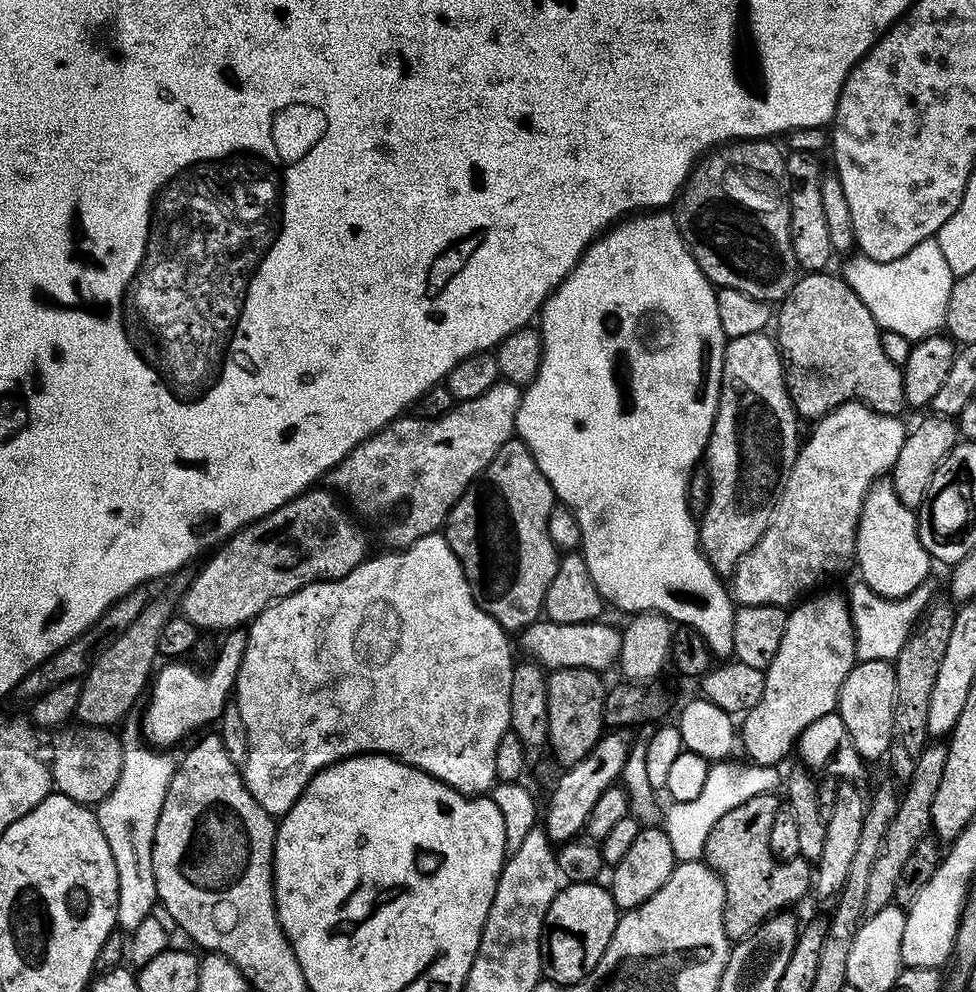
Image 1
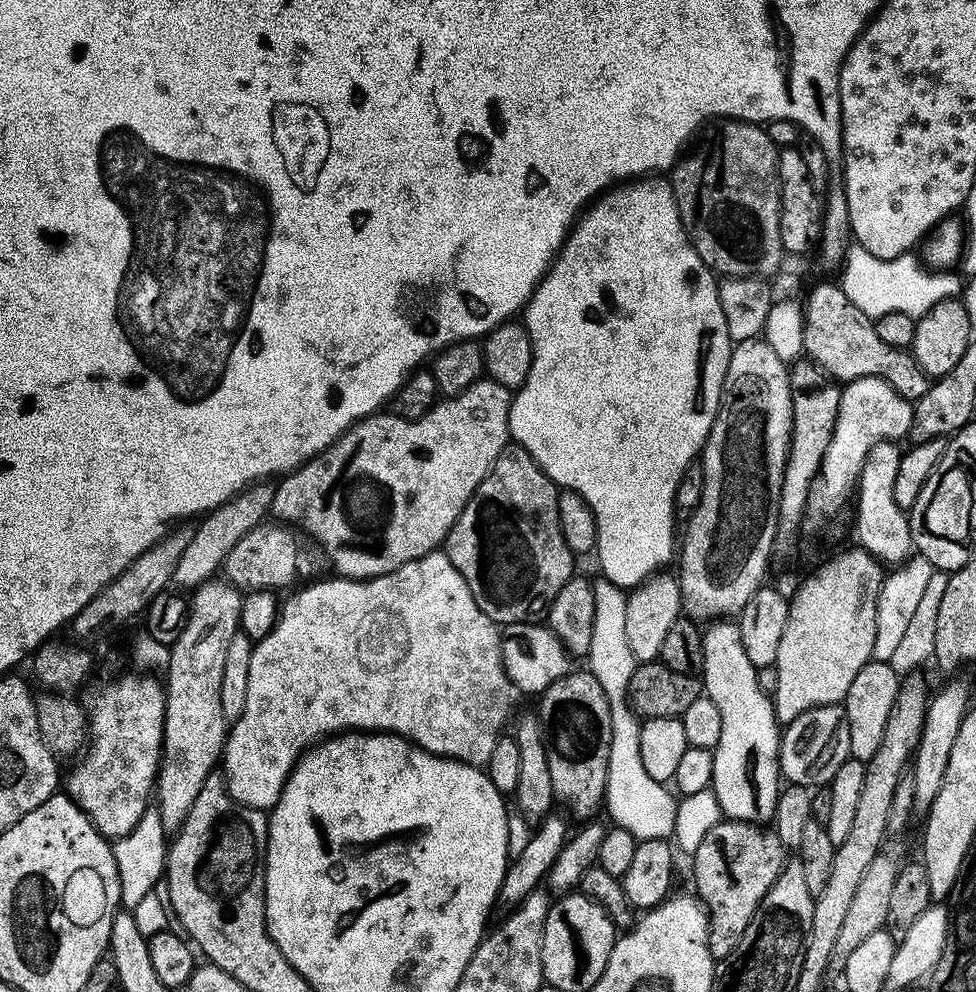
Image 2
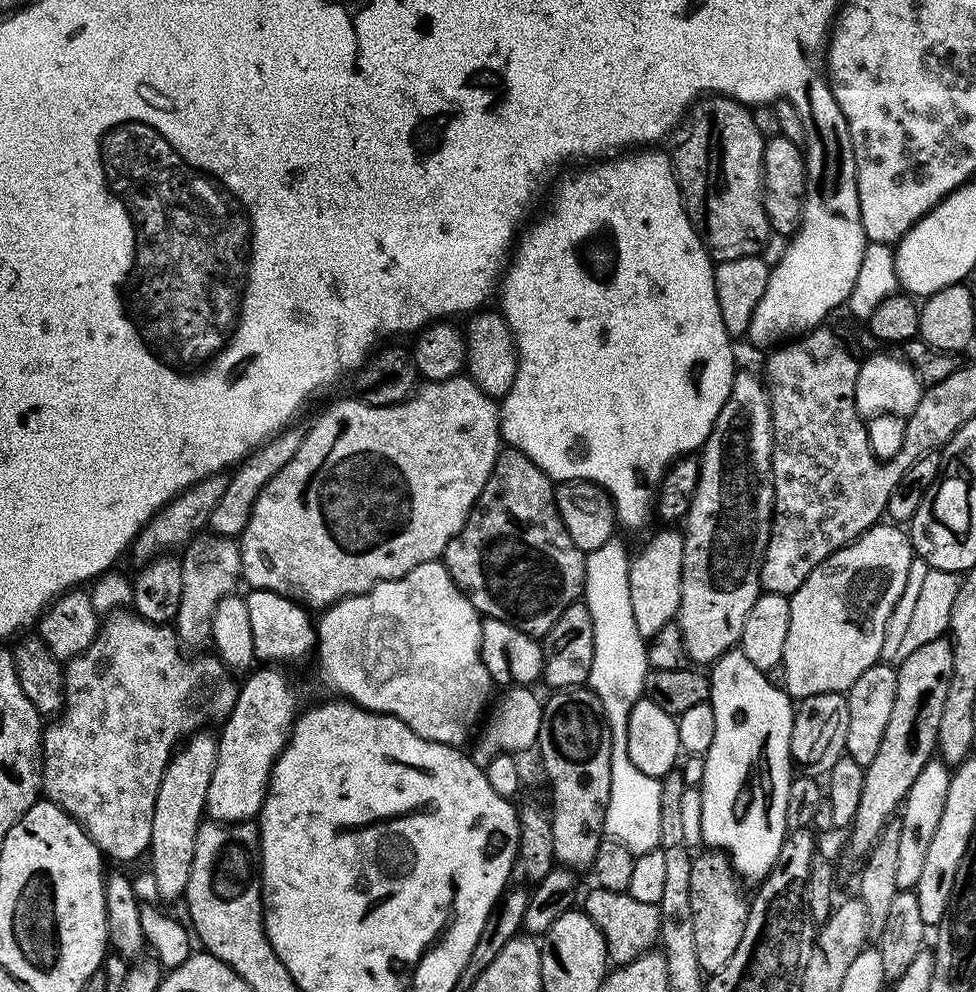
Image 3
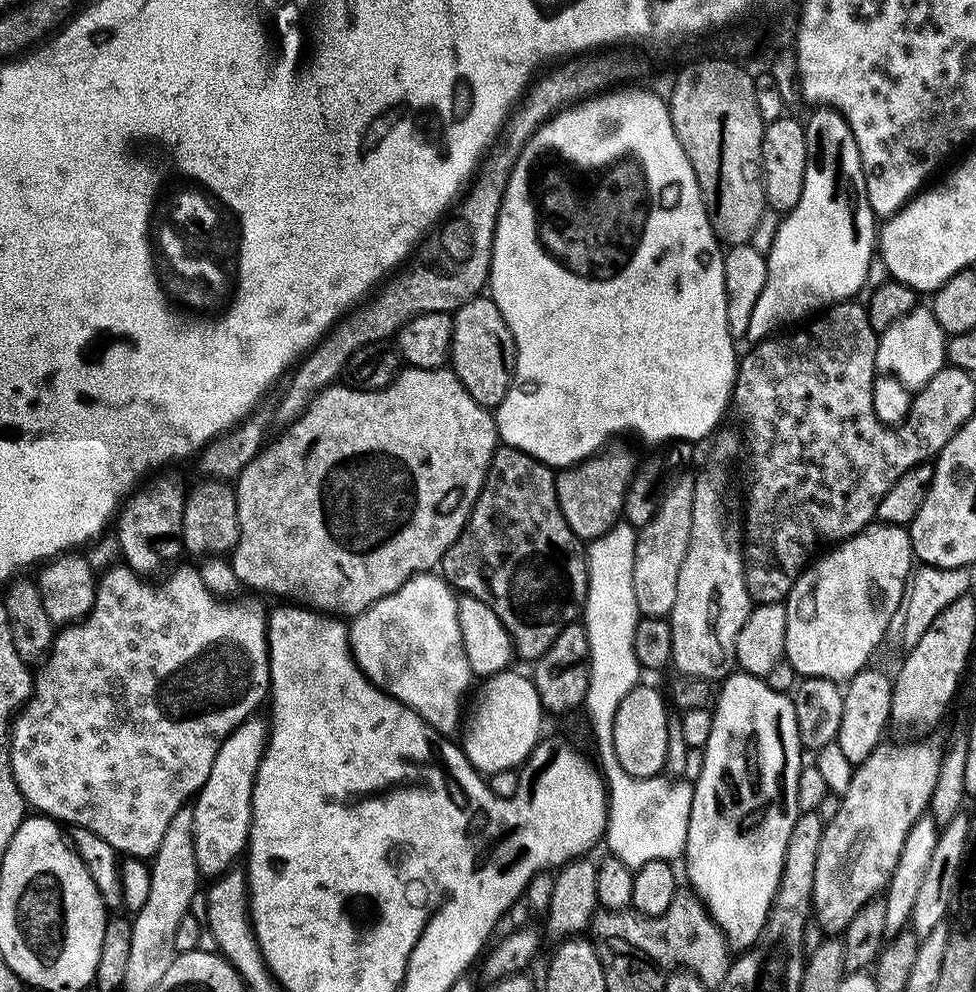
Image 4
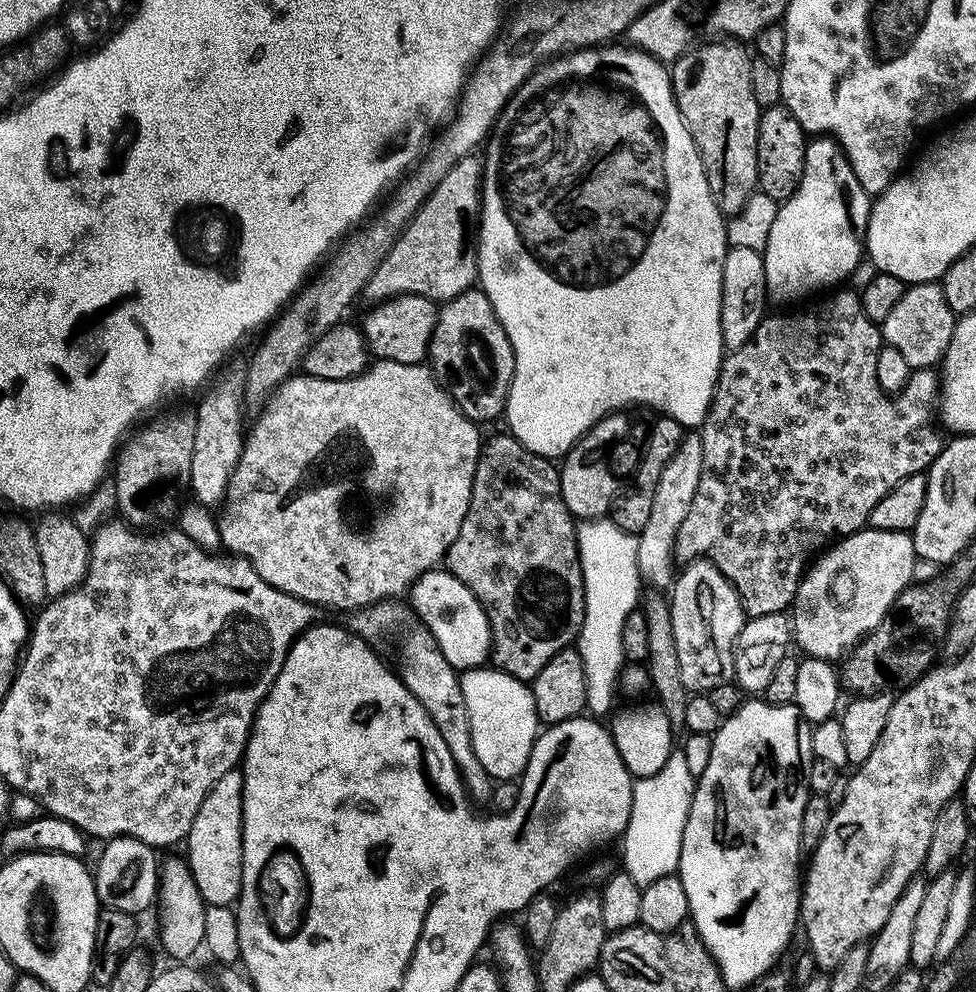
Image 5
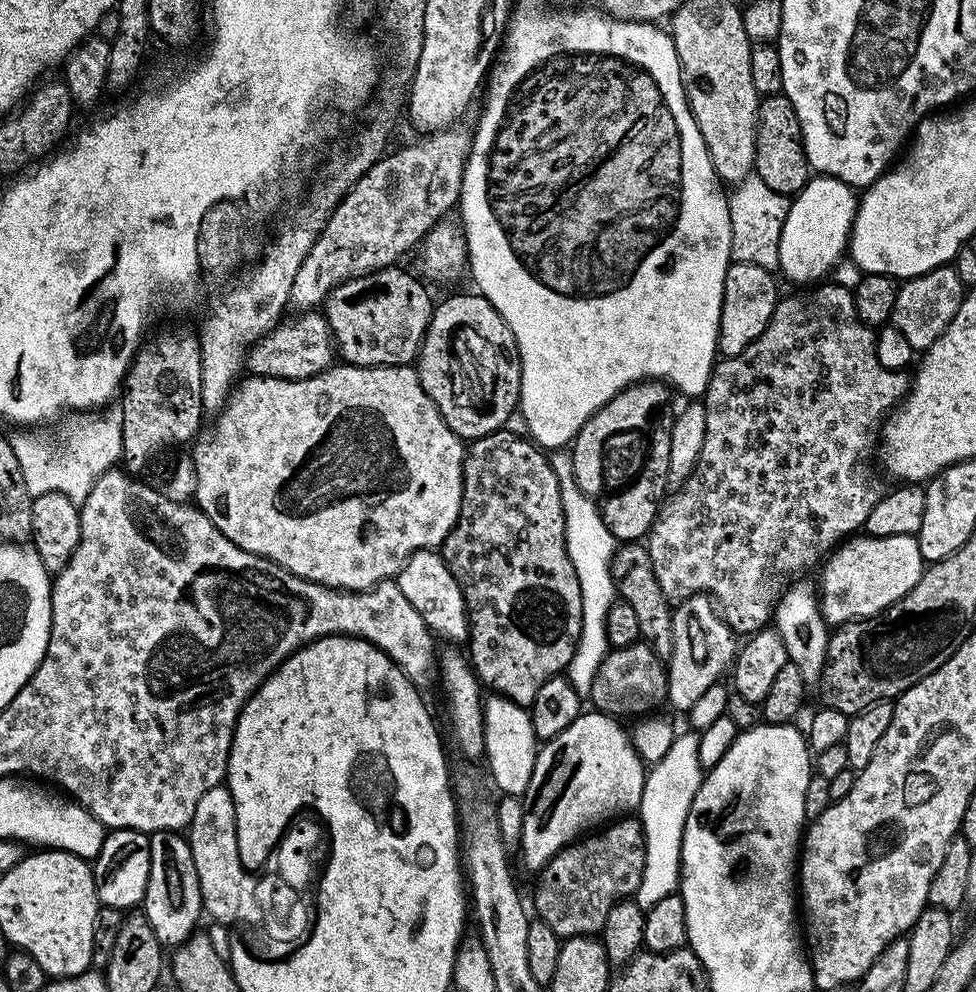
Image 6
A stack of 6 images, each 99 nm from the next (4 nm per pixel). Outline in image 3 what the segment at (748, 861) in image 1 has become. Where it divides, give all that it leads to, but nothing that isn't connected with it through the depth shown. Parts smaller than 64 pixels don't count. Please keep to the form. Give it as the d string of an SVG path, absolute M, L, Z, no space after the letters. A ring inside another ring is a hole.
M704 850L704 853L693 855L690 870L690 906L694 922L694 942L700 970L711 974L722 970L730 958L734 958L734 950L738 950L738 942L742 942L744 927L748 921L749 901L740 893L738 877L732 871L732 865L719 851Z

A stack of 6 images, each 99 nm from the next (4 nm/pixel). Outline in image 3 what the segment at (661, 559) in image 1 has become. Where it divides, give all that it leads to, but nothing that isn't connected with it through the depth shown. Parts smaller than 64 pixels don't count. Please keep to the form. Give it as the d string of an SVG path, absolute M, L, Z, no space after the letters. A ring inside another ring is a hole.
M632 150L615 158L601 159L591 166L581 167L584 169L577 176L568 176L560 185L557 183L552 205L540 220L545 234L540 236L536 224L523 229L502 280L502 315L516 337L516 350L520 354L520 369L516 371L514 386L502 397L500 435L503 443L525 452L553 481L591 480L599 484L612 497L621 529L640 528L647 522L648 512L650 516L654 508L654 489L660 479L673 460L695 453L707 440L738 371L738 365L732 361L733 341L726 326L722 326L722 314L718 310L713 257L700 241L684 209L684 194L676 181L676 169L669 153L652 151L656 150ZM739 650L722 654L722 658L718 658L715 664L711 665L710 681L710 703L714 710L714 742L710 742L710 750L703 757L705 774L702 787L700 788L700 801L702 802L702 834L700 839L709 849L719 850L721 853L726 854L732 865L732 871L736 873L737 877L744 879L745 876L748 880L759 882L767 876L768 871L774 866L774 858L778 858L778 850L782 850L784 837L790 831L786 822L786 802L790 799L790 782L794 778L794 761L792 759L792 751L790 750L794 704L785 689L772 686L768 681L767 675L760 672L758 666L754 666L754 662L750 662L750 658L746 658L746 654L742 654Z

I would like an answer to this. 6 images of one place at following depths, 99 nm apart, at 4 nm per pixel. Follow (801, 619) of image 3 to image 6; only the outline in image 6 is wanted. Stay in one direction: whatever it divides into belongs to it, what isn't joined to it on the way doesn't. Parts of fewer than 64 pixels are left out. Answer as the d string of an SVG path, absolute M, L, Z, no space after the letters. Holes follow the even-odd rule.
M867 534L853 535L843 541L823 565L824 573L818 579L820 611L832 626L879 616L916 585L925 567L926 561L920 553L920 541L916 536L878 538Z

